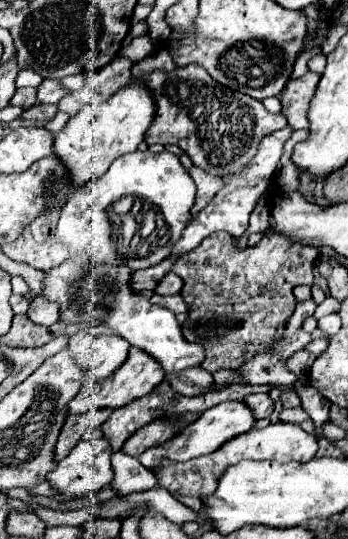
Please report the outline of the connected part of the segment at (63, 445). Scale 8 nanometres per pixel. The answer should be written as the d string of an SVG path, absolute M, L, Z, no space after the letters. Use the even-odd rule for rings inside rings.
M94 410L88 414L80 414L80 416L68 416L60 430L56 448L54 448L54 460L60 462L62 458L66 458L68 452L82 440L82 436L86 432L102 426L110 414L112 414L112 410Z

